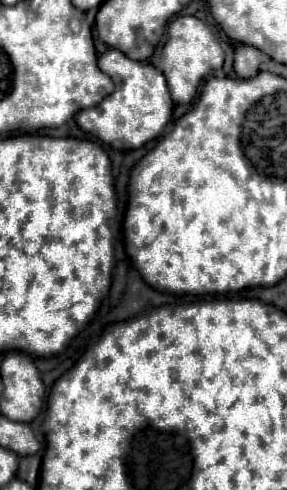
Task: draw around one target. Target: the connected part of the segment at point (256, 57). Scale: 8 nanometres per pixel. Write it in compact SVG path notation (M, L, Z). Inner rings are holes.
M238 46L234 52L234 72L238 78L252 78L260 72L264 54L254 46Z

